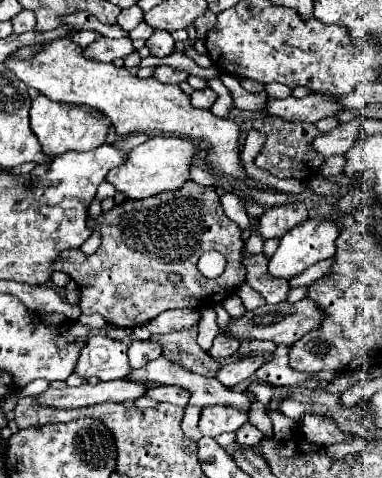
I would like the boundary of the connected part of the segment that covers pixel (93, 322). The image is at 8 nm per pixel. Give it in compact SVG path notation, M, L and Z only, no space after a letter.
M94 313L94 315L80 315L76 321L82 323L82 325L88 325L92 331L100 331L100 329L106 327L106 321L98 313Z

